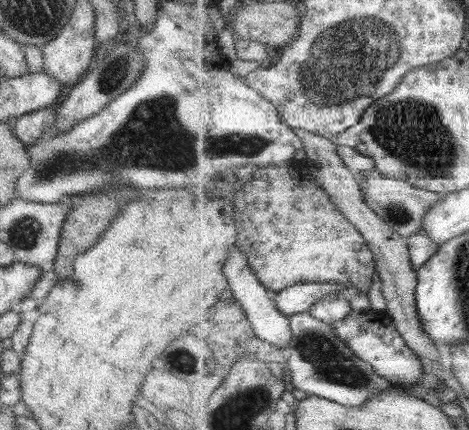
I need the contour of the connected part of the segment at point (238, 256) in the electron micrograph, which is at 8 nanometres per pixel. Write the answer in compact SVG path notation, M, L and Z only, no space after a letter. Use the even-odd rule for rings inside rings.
M238 244L232 247L232 253L230 253L230 257L226 259L224 274L228 276L228 283L230 284L228 295L234 297L241 305L241 308L244 309L256 336L261 341L269 342L278 348L283 347L287 352L293 335L290 317L286 316L277 308L274 294L270 292L262 282L260 282L260 278L256 277L256 274L253 273L249 264L248 255L244 255L244 251L240 249Z

